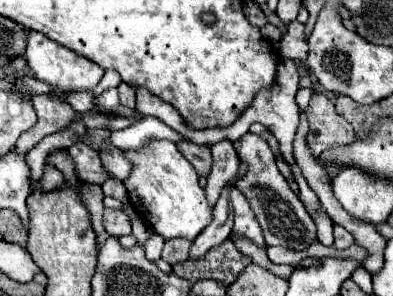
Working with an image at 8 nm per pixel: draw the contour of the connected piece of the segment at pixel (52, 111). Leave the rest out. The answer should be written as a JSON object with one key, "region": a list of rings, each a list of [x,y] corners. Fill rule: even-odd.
{"region":[[[34,95],[30,103],[38,115],[38,123],[18,139],[16,147],[20,153],[30,151],[42,137],[62,131],[76,119],[76,111],[58,97],[48,99],[48,95]]]}

